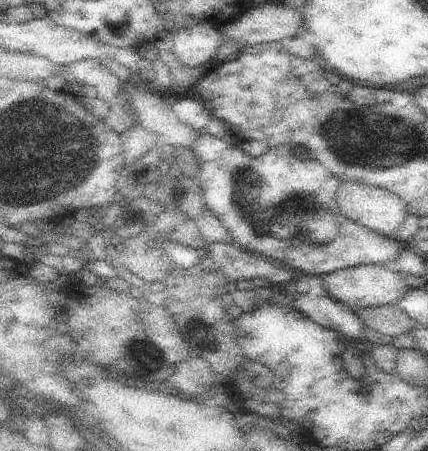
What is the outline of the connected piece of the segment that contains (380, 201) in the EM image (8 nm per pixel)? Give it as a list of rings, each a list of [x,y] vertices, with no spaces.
[[[342,182],[336,195],[336,204],[342,214],[351,221],[370,229],[370,231],[382,233],[384,237],[394,237],[394,239],[398,237],[398,231],[402,229],[404,221],[410,215],[407,206],[396,193],[379,186],[363,184],[362,182]]]

